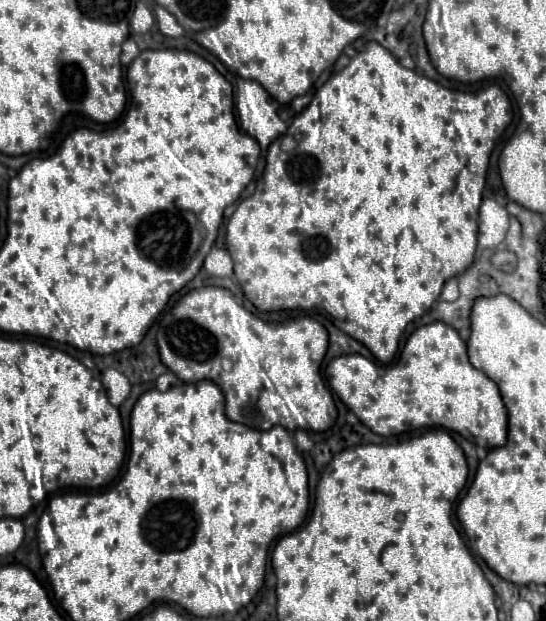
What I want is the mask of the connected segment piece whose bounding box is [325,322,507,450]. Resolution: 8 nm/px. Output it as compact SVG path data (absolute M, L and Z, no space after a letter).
M445 322L417 328L395 364L381 366L361 354L347 354L331 360L325 376L343 404L375 434L393 436L421 428L445 428L485 450L507 444L507 410L499 388L471 366L467 344Z

